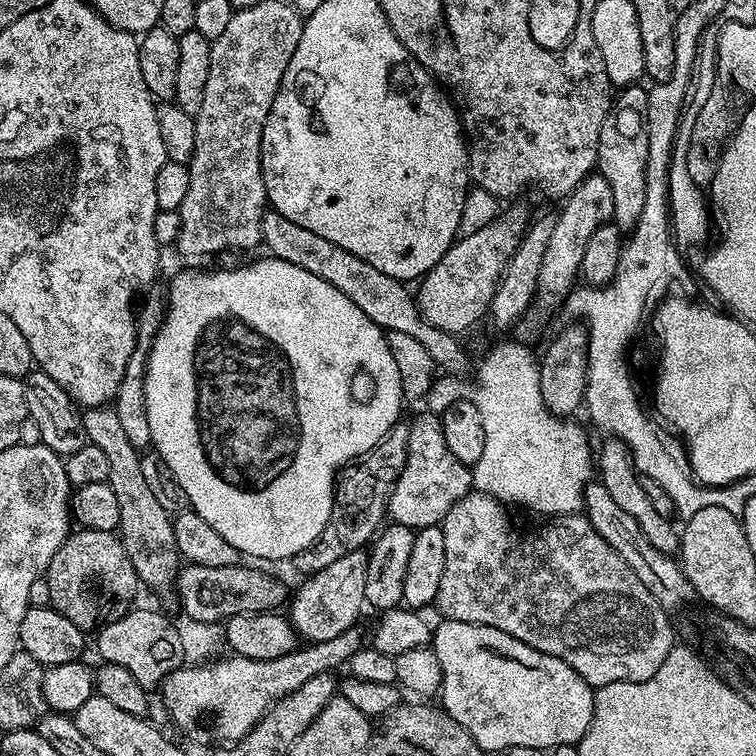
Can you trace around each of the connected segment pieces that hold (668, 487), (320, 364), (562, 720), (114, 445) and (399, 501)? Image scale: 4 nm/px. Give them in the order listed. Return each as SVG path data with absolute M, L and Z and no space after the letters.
M624 416L624 420L620 420L620 429L616 431L615 435L632 449L632 461L636 463L636 470L641 477L658 482L658 486L662 486L662 490L666 490L666 494L670 494L676 507L675 515L677 517L693 516L698 514L698 510L706 510L706 506L722 506L731 512L743 513L745 502L754 494L751 483L733 482L727 486L701 486L690 475L684 460L668 456L668 452L664 452L669 441L665 437L660 437L652 429L653 426L651 419L636 420L636 424L632 424L632 416Z
M271 254L265 255L265 257L265 260L256 260L253 264L242 265L241 268L220 268L217 272L199 272L196 268L188 268L185 272L180 272L173 278L172 285L166 288L164 321L154 338L152 349L148 355L148 365L144 375L144 397L146 398L146 419L150 421L151 447L164 459L166 466L170 466L178 486L182 486L182 490L186 490L188 508L202 518L206 518L206 522L210 522L210 526L214 526L214 530L218 530L218 534L222 534L222 538L226 538L226 542L230 542L230 546L234 546L245 557L257 556L260 560L291 561L300 552L304 552L311 547L318 537L323 534L323 528L331 517L338 473L345 465L349 465L357 458L367 455L384 436L388 435L389 430L401 419L400 404L403 405L405 403L405 398L402 378L399 377L398 365L394 362L393 355L390 354L390 347L387 346L384 329L371 321L346 294L342 293L341 290L335 289L330 282L326 282L323 278L318 278L317 275L310 273L309 270L304 270L301 266L294 266L294 262L279 260L279 258Z
M441 619L435 625L430 645L442 666L438 693L444 711L467 730L489 754L507 753L513 748L553 748L559 744L579 744L594 714L594 689L562 658L526 646L518 638L494 626Z
M115 407L84 408L82 415L86 434L90 444L97 444L110 461L110 474L107 484L114 490L120 507L120 527L118 535L124 541L124 549L138 574L141 585L145 589L153 588L156 592L164 592L173 587L176 575L182 567L180 551L174 542L173 517L154 499L150 486L146 486L146 477L142 475L140 465L141 453L130 446L130 438L126 438L126 430L118 422Z
M424 412L416 421L411 421L405 466L395 477L394 487L387 496L387 519L413 530L437 527L445 514L473 488L471 467L458 462L450 454L450 446L446 446L440 416Z

